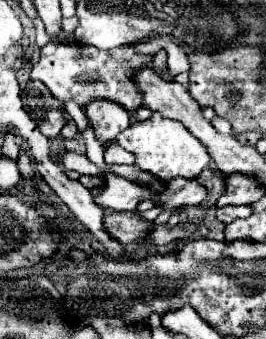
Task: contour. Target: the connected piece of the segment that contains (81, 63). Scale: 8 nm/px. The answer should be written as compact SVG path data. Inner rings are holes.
M54 42L42 48L40 62L32 68L30 76L46 84L48 90L54 92L54 98L68 102L74 100L78 106L86 106L92 100L110 100L126 108L134 114L142 108L142 92L136 86L136 72L142 68L154 68L152 54L142 54L132 50L130 46L114 48L114 50L98 50L96 46L82 42Z

